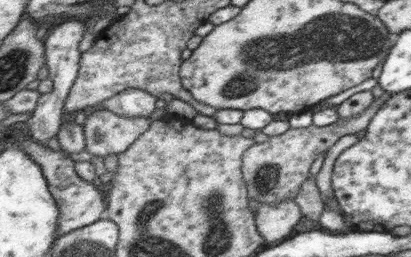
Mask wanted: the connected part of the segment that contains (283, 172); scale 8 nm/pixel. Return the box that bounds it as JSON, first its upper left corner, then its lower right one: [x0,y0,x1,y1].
[242,91,393,205]

